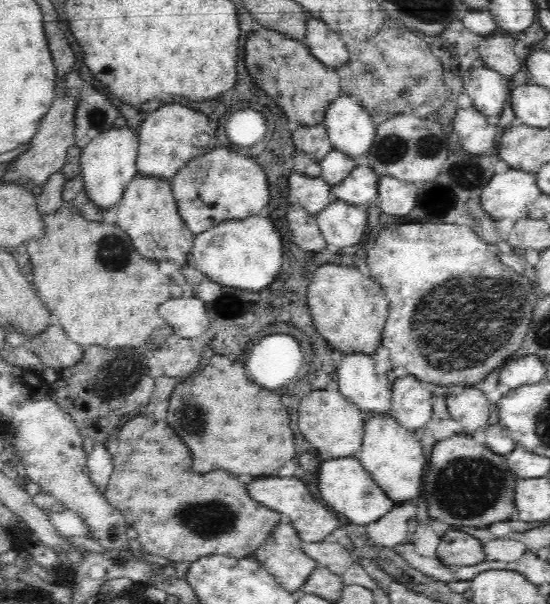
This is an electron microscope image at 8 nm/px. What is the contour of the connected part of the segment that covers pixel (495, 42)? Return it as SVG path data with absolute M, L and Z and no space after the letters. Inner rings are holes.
M492 34L481 41L477 52L484 66L509 78L521 70L521 61L513 51L513 46L515 46L515 40L511 40L509 36Z

